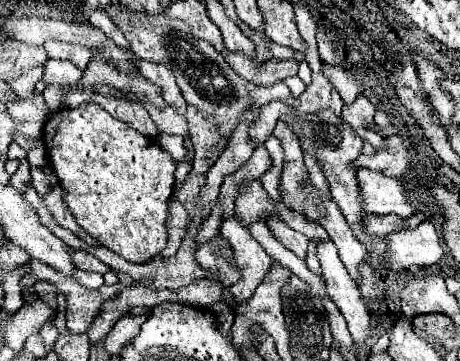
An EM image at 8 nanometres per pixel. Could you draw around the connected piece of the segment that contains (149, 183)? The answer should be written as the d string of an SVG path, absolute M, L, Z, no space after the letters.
M81 104L77 106L77 126L45 126L43 142L65 190L65 202L83 230L129 262L147 262L163 250L175 160L161 150L155 138L147 138L125 122L111 118L97 104Z

